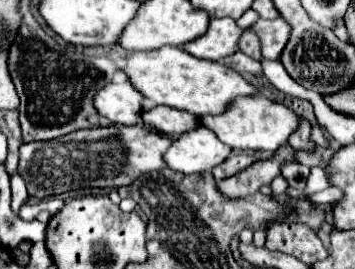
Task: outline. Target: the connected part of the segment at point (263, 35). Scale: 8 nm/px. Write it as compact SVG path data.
M282 17L272 21L258 19L252 27L254 31L258 31L258 39L262 39L262 55L266 59L278 59L290 37L288 23Z

